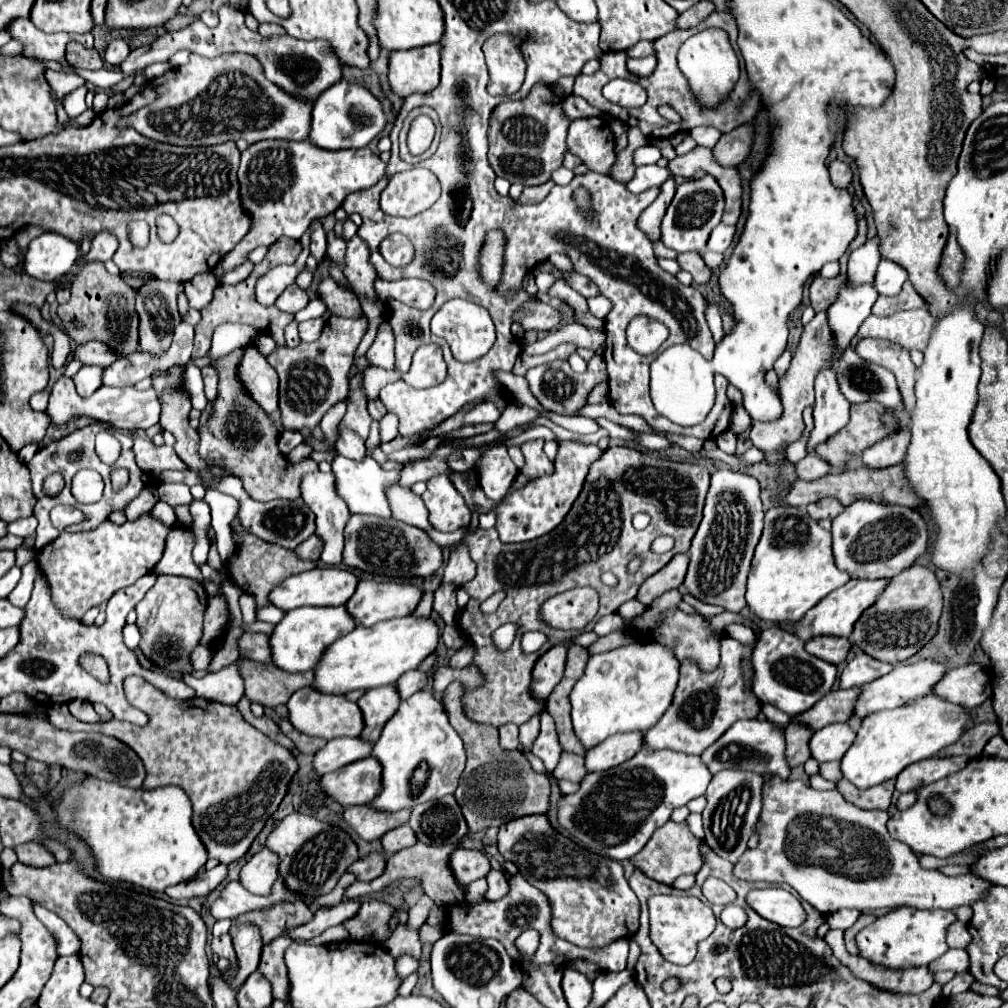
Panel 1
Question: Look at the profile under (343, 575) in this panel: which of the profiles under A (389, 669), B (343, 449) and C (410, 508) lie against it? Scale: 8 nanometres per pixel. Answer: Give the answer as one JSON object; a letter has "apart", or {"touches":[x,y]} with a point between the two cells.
{"A":"apart","B":"apart","C":"apart"}

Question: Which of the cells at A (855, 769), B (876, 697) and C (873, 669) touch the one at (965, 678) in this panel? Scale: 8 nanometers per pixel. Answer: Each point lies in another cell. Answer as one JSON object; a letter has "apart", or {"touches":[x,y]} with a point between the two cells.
{"A":{"touches":[948,701]},"B":{"touches":[938,681]},"C":"apart"}

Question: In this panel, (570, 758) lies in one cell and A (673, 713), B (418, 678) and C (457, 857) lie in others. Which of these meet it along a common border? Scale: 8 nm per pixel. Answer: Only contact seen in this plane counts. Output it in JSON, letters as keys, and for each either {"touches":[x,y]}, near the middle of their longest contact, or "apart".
{"A":"apart","B":"apart","C":"apart"}

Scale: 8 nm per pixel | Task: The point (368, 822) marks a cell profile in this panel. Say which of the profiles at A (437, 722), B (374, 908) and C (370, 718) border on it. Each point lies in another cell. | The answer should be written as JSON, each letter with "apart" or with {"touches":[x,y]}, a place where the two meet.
{"A":{"touches":[387,811]},"B":"apart","C":"apart"}

